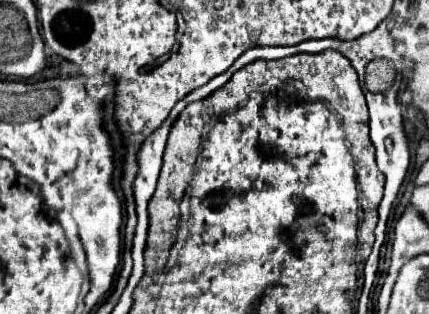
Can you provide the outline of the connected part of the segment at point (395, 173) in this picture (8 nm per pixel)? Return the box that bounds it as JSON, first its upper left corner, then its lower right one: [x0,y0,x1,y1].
[366,90,410,214]

